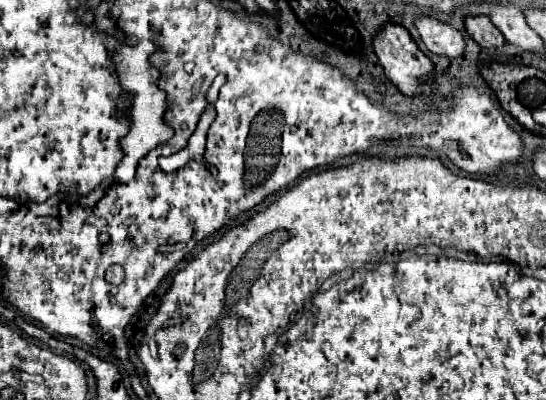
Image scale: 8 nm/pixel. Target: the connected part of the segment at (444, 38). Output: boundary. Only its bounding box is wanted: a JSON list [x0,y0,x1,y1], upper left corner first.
[417,17,465,59]

